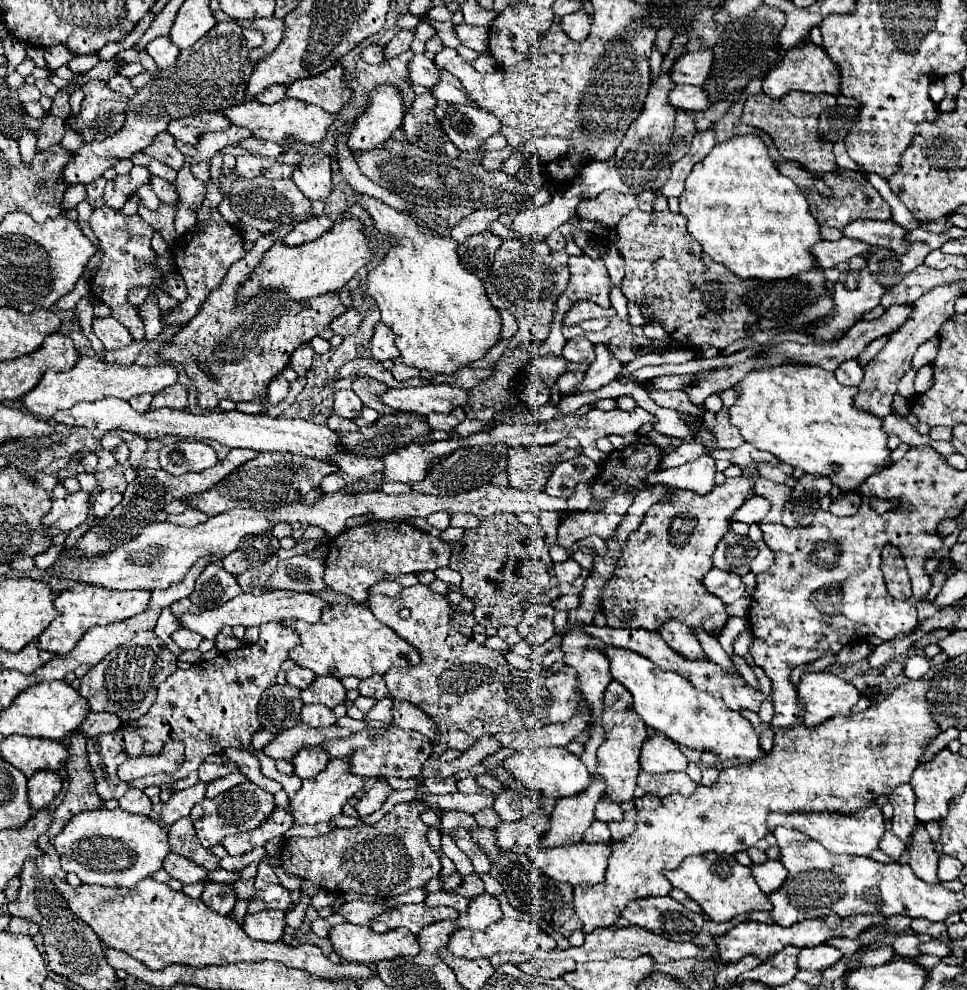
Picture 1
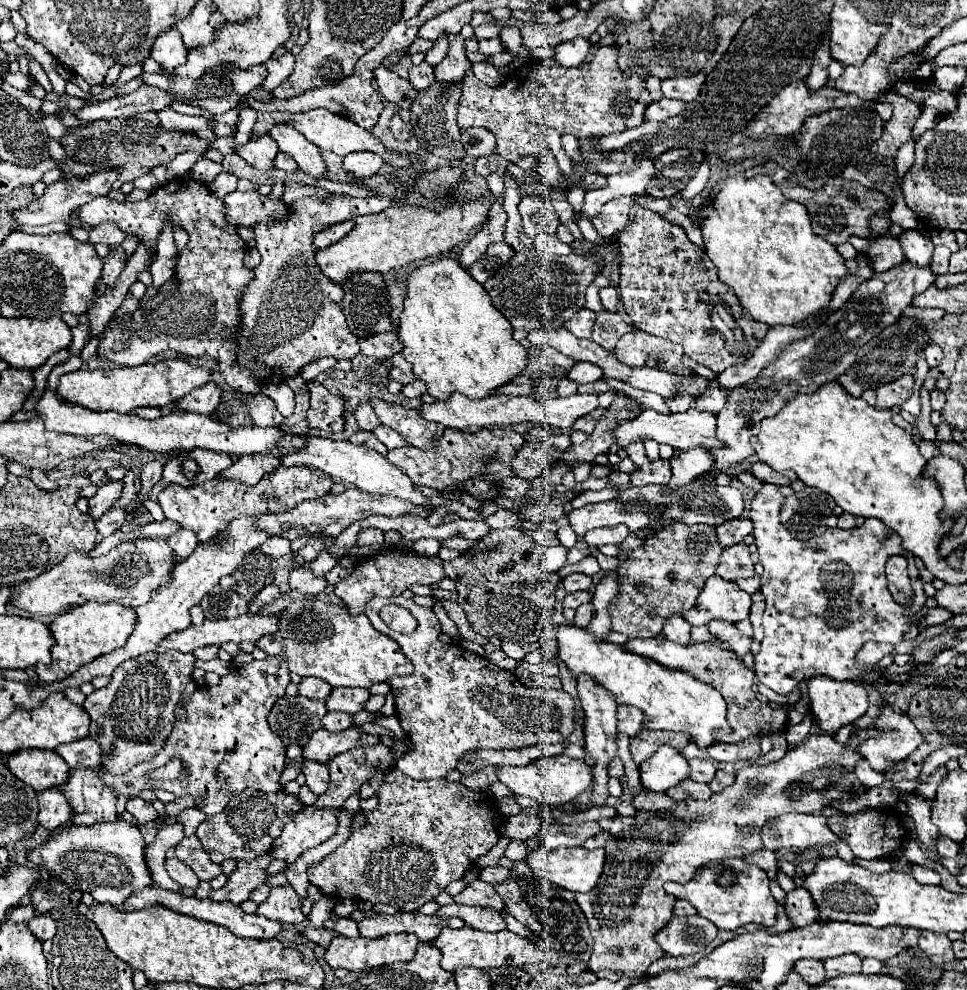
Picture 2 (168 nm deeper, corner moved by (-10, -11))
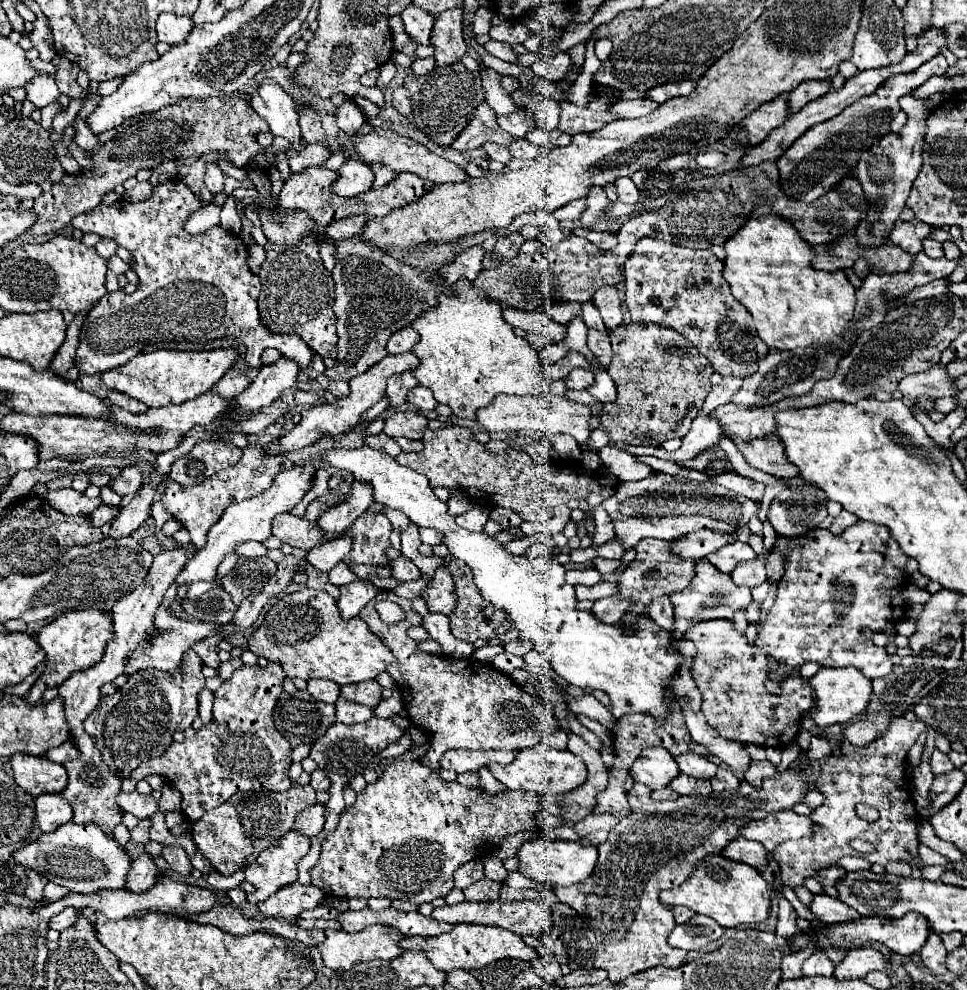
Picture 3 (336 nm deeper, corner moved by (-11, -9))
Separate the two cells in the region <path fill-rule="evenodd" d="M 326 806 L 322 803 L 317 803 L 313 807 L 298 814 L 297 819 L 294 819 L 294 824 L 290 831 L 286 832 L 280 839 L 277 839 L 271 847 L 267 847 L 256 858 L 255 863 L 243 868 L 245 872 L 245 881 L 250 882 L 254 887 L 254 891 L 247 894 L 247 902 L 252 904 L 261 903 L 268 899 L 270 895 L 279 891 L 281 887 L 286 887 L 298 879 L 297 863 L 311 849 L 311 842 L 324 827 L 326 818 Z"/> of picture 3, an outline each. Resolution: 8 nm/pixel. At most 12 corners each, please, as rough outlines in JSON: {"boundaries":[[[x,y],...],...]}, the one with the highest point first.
{"boundaries":[[[325,804],[298,814],[291,831],[313,839],[323,830]],[[288,831],[243,868],[261,903],[298,879],[311,838]]]}

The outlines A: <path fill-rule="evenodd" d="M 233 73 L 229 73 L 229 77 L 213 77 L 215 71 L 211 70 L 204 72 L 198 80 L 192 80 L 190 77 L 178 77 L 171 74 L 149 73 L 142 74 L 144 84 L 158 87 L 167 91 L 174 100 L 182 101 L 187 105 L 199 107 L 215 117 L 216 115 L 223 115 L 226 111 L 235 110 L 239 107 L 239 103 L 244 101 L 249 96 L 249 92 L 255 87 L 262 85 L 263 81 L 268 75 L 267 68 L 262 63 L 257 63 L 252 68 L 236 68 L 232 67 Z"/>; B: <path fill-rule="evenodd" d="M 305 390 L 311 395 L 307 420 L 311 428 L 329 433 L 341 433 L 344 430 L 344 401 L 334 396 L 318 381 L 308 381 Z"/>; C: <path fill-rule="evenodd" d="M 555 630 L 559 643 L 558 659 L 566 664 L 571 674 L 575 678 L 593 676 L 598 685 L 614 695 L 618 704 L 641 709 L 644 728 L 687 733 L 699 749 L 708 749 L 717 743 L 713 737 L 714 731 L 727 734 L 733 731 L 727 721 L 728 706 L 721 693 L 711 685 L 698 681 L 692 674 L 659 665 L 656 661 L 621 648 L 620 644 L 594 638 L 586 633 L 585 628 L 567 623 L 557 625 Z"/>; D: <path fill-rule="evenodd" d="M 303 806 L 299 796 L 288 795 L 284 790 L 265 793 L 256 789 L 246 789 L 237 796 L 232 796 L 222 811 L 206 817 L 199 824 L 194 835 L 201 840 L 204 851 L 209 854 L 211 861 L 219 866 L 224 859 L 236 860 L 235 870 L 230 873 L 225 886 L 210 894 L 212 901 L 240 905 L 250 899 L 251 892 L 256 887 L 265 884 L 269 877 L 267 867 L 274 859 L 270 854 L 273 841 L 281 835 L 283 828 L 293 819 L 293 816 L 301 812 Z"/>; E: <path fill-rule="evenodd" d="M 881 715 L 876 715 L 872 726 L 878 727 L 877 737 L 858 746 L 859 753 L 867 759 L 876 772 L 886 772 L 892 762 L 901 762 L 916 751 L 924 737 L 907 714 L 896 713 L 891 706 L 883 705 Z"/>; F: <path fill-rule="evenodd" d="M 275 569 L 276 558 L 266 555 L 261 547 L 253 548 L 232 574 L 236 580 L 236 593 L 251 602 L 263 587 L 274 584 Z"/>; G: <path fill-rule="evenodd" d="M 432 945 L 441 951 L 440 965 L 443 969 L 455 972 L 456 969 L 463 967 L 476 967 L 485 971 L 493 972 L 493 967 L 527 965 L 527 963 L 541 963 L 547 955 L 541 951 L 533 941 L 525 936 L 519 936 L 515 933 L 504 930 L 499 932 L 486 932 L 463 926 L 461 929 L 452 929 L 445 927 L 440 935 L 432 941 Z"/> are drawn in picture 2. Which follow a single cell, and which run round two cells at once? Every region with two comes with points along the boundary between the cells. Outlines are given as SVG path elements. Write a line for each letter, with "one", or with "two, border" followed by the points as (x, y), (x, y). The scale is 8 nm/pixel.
A: one
B: one
C: one
D: two, border (269, 852), (251, 859), (236, 860)
E: one
F: one
G: one

